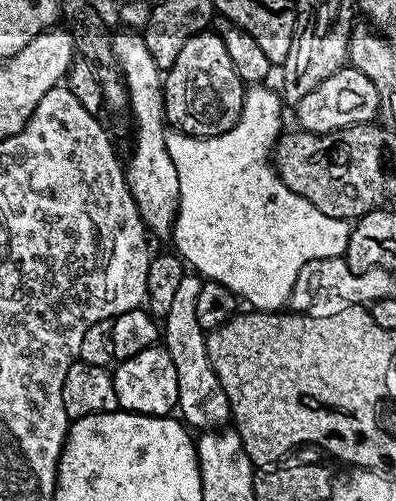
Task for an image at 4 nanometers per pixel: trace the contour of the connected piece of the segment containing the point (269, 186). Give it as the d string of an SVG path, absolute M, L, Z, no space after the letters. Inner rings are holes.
M255 85L244 94L241 117L233 129L208 139L171 133L167 148L179 182L179 211L173 232L174 250L179 258L192 272L225 285L254 310L275 313L288 306L301 265L309 265L314 259L338 259L346 252L352 224L346 219L325 217L305 197L293 193L275 172L272 159L275 143L284 130L284 104L280 92L269 88Z

